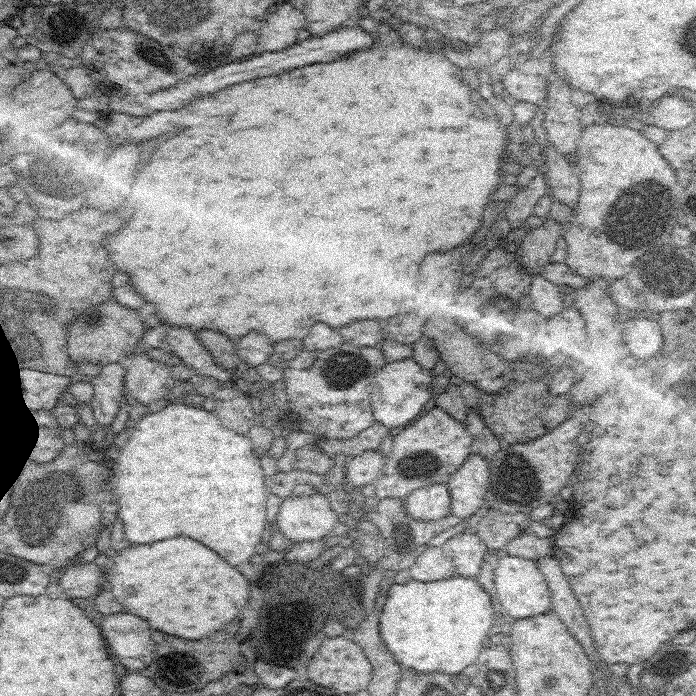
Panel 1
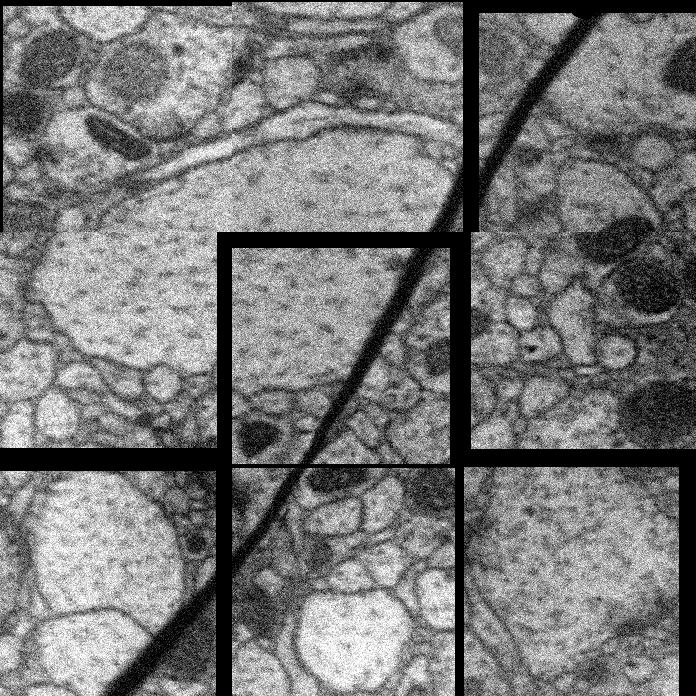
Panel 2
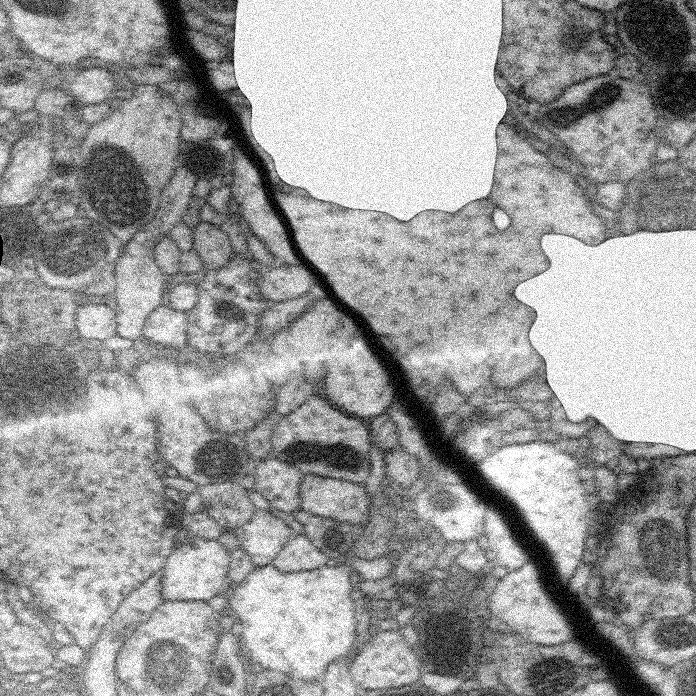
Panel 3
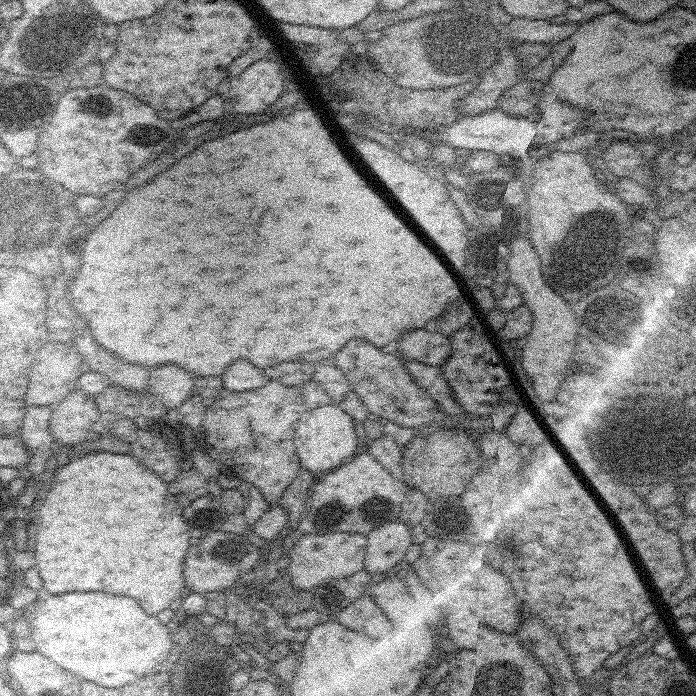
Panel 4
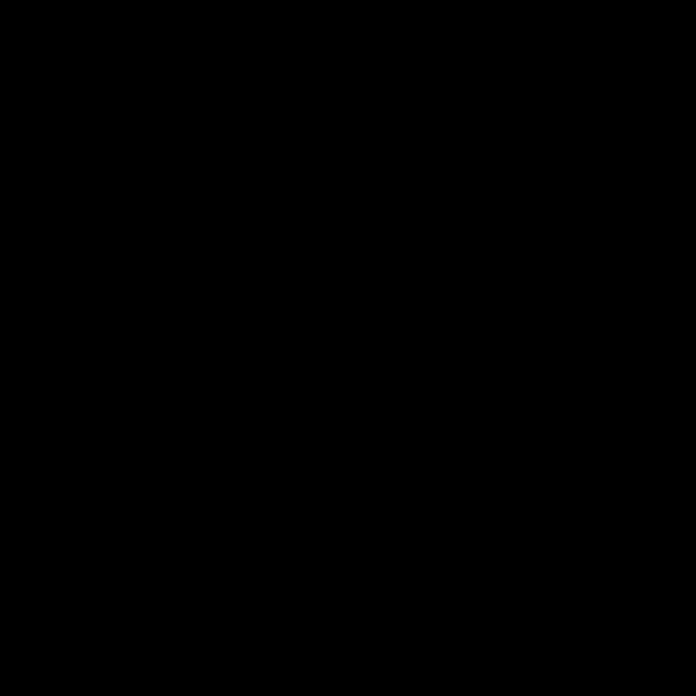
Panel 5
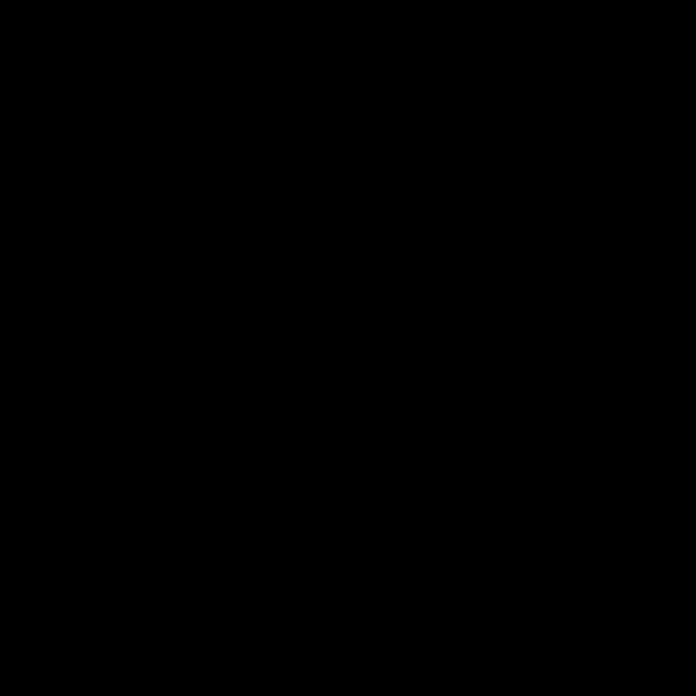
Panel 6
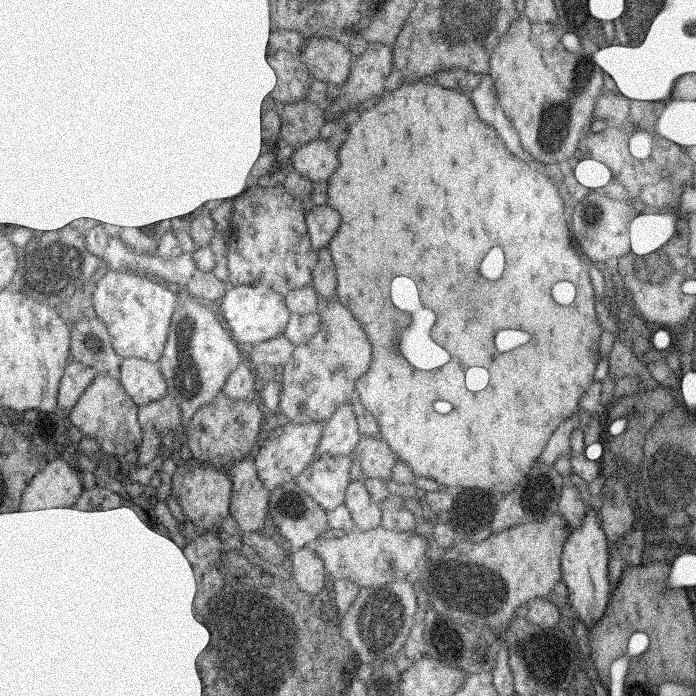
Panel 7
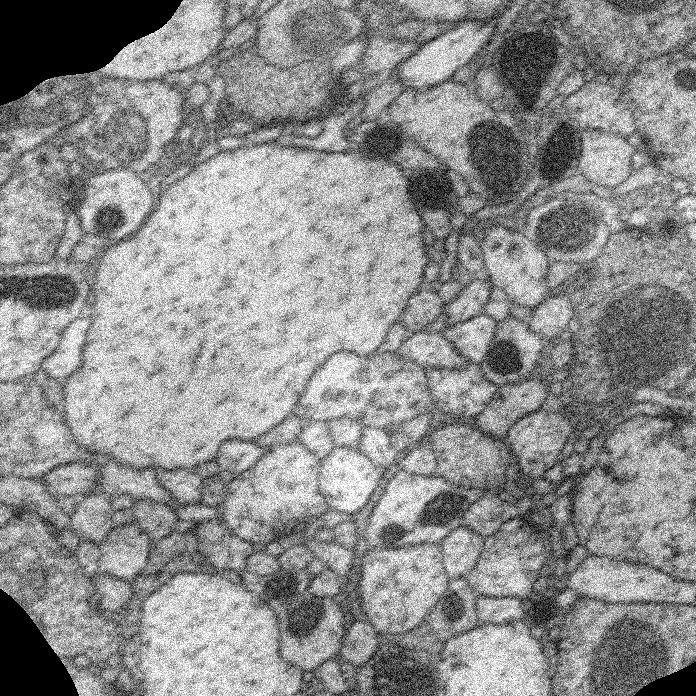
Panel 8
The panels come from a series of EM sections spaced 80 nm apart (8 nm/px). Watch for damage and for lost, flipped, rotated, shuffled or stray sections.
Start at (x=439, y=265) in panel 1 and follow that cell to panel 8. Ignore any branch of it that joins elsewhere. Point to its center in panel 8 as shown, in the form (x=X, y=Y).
(x=429, y=351)

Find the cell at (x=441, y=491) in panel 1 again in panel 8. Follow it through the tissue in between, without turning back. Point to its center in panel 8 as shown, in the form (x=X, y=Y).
(x=398, y=587)

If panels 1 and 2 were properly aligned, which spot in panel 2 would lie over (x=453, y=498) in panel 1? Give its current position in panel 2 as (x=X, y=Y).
(x=370, y=508)

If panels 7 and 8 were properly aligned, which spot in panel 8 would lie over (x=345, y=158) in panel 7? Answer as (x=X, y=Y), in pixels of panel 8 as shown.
(x=170, y=465)

